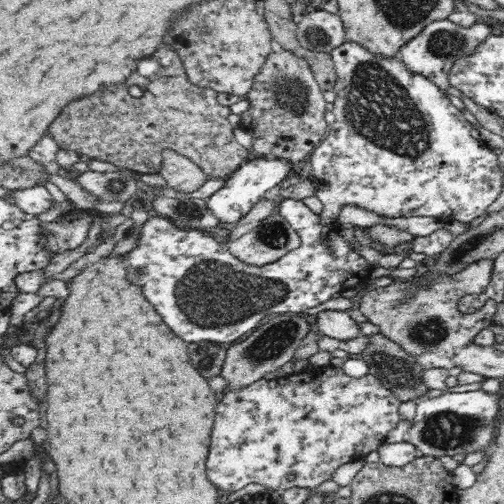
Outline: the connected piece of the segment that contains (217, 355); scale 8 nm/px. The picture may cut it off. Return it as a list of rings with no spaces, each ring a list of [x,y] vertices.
[[[210,341],[190,342],[190,360],[194,362],[194,368],[206,376],[218,376],[226,354],[227,346],[214,344]]]

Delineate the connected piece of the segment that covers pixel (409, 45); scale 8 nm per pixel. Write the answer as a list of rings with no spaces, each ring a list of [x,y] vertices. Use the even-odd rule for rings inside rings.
[[[448,19],[435,20],[427,24],[420,33],[413,36],[406,44],[400,45],[398,56],[404,62],[406,68],[410,69],[410,72],[426,76],[445,92],[445,88],[450,85],[448,73],[453,63],[458,58],[469,57],[470,54],[474,54],[474,49],[486,37],[493,36],[496,33],[493,25],[487,23],[486,20],[478,20],[474,26],[470,27],[458,26]]]

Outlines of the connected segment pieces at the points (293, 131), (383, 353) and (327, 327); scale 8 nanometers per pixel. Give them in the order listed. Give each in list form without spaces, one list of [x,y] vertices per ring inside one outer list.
[[[275,46],[274,52],[265,59],[261,69],[253,76],[253,84],[249,92],[242,98],[249,106],[246,111],[238,114],[239,126],[252,136],[250,147],[252,155],[278,157],[290,162],[307,160],[327,135],[328,124],[324,121],[327,102],[309,62],[290,50],[282,49],[281,46]]]
[[[379,333],[367,336],[368,344],[358,353],[360,360],[368,365],[369,372],[402,401],[422,395],[428,391],[420,383],[422,369],[398,344],[387,340]]]
[[[324,310],[317,312],[316,327],[321,335],[336,340],[352,340],[360,338],[360,329],[357,323],[348,316],[346,311]]]

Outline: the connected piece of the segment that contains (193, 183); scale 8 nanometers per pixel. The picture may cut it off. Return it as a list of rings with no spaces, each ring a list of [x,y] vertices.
[[[166,149],[161,154],[161,168],[157,172],[165,184],[176,192],[194,192],[207,181],[205,174],[188,157]]]

